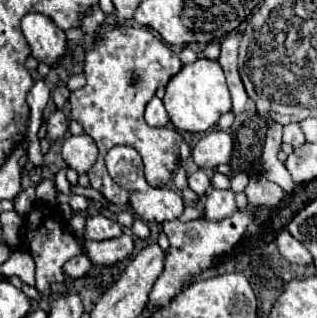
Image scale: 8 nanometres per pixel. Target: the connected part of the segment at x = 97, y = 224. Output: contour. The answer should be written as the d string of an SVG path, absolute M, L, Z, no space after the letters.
M103 214L85 216L83 238L87 238L87 240L109 240L109 238L117 238L121 234L123 234L123 230L115 220L109 220Z

